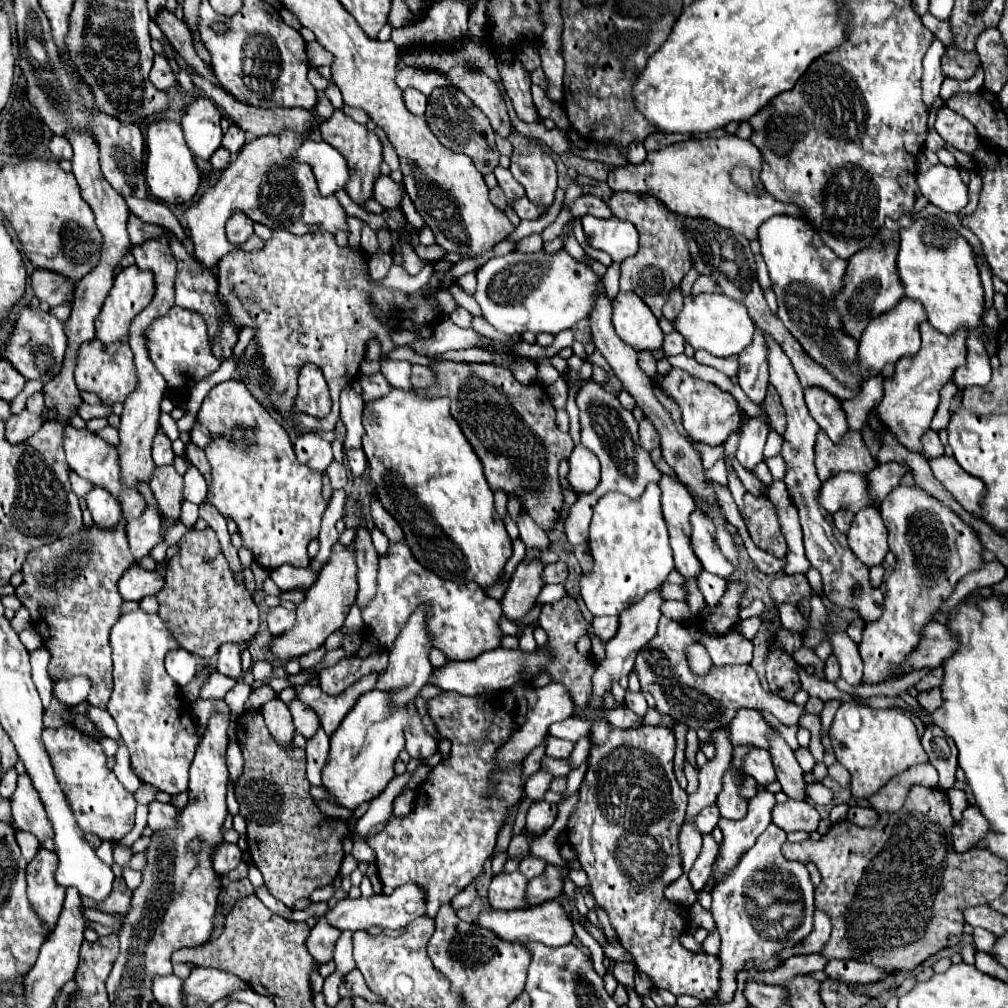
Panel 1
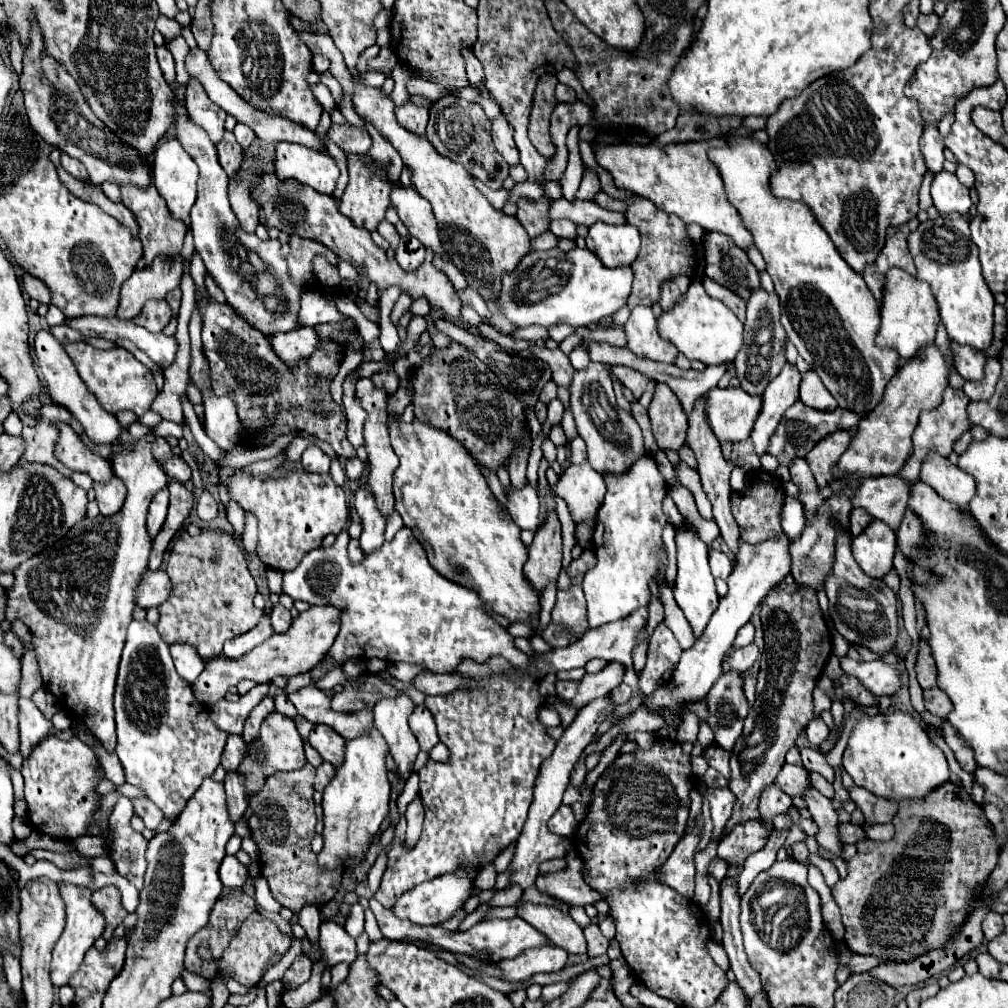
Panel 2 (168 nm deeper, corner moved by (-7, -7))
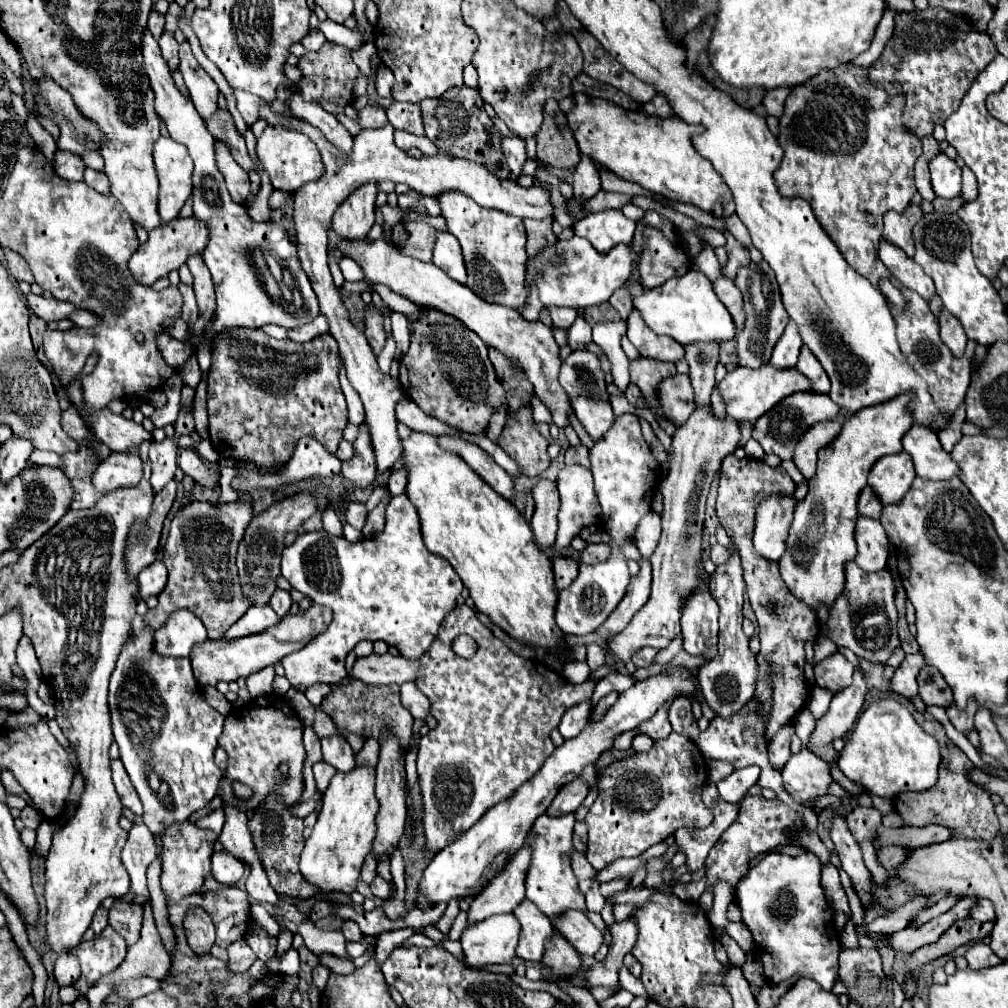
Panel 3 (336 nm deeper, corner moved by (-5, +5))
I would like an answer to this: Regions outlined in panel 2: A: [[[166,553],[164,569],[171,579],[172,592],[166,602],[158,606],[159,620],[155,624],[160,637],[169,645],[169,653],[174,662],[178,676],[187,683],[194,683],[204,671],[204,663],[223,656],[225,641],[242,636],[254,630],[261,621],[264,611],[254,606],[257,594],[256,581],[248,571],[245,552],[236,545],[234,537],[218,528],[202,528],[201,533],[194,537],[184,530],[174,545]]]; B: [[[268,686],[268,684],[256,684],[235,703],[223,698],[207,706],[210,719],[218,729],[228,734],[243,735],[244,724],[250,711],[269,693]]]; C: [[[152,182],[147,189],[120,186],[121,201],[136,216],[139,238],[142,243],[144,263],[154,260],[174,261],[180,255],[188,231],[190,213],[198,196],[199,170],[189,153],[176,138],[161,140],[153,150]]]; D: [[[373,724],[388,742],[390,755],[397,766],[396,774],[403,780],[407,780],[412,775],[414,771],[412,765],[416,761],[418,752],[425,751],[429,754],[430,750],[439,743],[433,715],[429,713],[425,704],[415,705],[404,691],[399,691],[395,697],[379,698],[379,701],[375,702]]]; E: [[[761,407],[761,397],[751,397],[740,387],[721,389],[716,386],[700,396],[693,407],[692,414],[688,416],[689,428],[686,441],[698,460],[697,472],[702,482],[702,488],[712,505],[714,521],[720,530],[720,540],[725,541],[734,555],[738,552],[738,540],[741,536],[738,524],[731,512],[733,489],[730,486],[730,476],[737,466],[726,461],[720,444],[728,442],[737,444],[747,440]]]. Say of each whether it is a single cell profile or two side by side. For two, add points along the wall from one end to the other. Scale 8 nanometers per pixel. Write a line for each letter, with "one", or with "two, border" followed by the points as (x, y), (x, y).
A: two, border (169, 645), (187, 643), (204, 662)
B: one
C: two, border (152, 180), (154, 187), (169, 212), (174, 217), (187, 223)
D: two, border (415, 705), (409, 715), (408, 725), (417, 740), (419, 750)
E: two, border (703, 396), (703, 414), (710, 431), (719, 444)

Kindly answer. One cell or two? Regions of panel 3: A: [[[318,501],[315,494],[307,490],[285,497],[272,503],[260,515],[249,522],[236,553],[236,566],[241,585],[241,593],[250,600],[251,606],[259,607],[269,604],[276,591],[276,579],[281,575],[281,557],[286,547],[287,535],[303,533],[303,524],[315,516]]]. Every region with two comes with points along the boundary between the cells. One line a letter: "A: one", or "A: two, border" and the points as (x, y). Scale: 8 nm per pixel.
A: one

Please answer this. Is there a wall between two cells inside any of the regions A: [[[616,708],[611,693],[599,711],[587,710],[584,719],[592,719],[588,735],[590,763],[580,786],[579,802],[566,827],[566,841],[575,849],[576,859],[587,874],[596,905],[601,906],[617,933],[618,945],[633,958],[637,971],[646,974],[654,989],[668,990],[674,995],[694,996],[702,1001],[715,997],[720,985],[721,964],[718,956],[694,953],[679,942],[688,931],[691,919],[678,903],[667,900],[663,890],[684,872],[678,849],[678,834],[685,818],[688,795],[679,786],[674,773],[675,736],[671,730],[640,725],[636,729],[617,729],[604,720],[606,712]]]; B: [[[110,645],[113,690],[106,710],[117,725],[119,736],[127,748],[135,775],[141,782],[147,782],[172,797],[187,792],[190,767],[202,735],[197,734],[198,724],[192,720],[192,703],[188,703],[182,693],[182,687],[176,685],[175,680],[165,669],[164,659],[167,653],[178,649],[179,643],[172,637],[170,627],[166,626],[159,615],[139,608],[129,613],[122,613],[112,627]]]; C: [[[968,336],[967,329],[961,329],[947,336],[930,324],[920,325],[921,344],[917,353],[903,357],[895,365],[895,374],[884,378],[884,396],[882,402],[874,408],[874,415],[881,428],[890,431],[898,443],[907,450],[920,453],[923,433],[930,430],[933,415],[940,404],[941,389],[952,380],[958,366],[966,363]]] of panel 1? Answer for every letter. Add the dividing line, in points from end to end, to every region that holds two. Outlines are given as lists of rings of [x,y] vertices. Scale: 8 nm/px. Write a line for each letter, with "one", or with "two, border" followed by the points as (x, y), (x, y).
A: one
B: one
C: one

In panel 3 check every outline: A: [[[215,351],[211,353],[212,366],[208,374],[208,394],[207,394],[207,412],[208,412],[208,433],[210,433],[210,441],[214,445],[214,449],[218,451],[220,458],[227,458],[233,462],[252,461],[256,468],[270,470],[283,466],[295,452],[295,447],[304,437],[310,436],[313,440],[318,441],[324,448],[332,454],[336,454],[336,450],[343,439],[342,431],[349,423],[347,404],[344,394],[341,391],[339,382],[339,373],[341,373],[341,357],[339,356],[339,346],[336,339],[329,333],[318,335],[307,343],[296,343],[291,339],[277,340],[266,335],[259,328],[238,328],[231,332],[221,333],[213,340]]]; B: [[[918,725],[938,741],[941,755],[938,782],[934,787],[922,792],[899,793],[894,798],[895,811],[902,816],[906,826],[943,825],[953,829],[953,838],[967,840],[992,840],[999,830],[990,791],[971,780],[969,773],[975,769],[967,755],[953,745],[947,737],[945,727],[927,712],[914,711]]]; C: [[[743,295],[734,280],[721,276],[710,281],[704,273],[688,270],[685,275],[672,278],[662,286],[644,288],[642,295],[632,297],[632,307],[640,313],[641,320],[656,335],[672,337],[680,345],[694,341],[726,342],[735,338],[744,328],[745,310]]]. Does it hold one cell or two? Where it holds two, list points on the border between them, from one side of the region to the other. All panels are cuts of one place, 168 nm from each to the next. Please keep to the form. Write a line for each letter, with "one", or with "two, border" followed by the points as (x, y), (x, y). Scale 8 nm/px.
A: one
B: one
C: two, border (713, 282), (713, 291), (731, 316), (737, 331)

